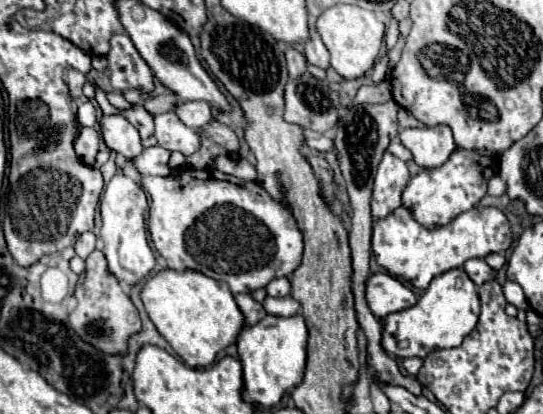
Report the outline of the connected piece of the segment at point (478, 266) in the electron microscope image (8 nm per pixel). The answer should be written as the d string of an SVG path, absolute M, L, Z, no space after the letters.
M480 258L468 260L468 262L464 264L464 270L466 270L468 276L474 280L476 286L480 286L480 284L484 284L484 282L488 282L488 280L492 280L492 278L496 276L496 270L490 268L490 266L488 266L484 260L480 260Z

